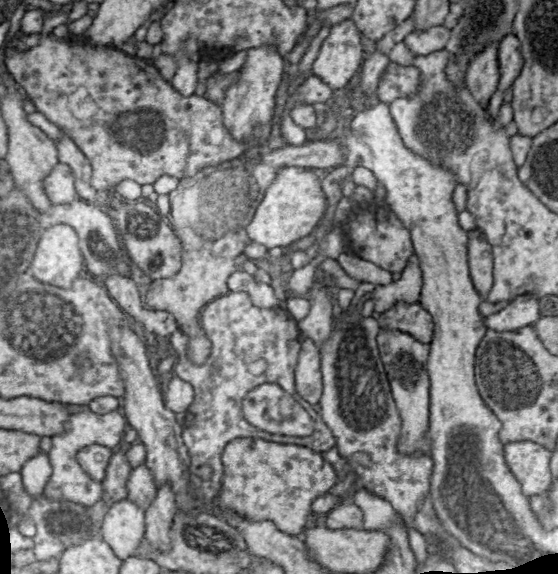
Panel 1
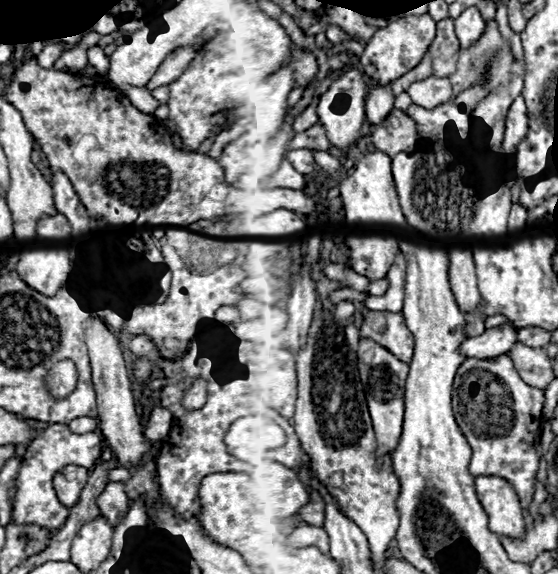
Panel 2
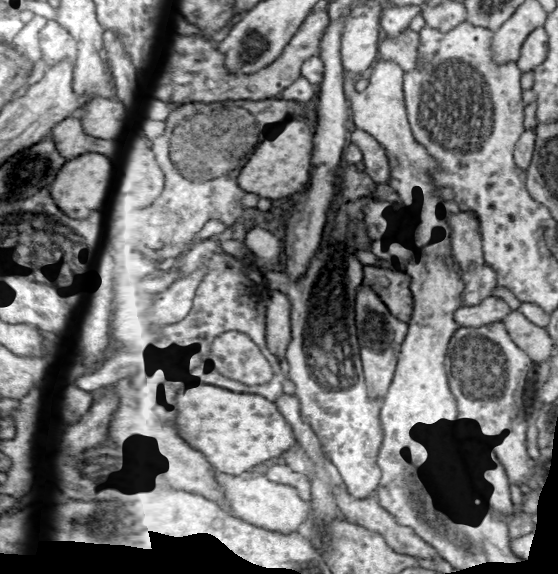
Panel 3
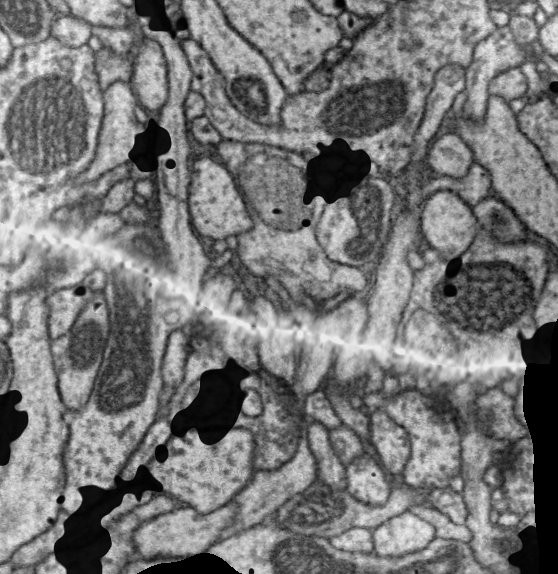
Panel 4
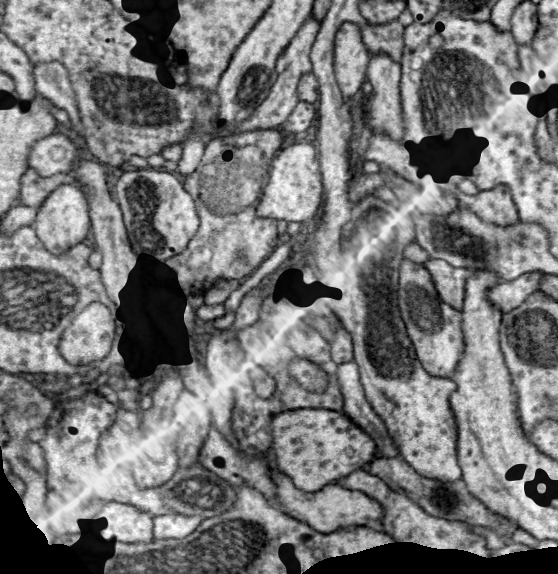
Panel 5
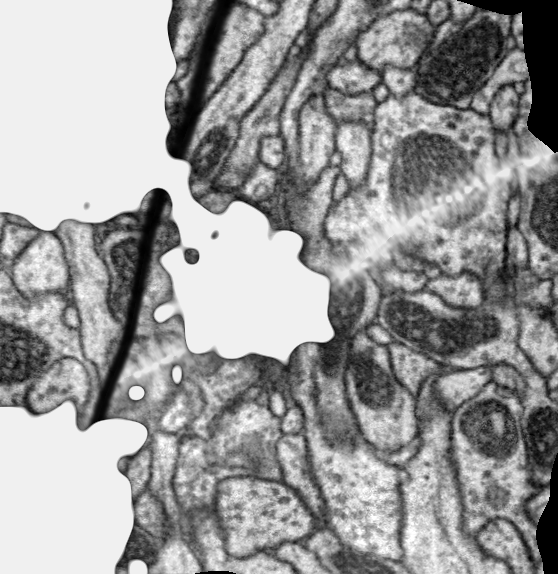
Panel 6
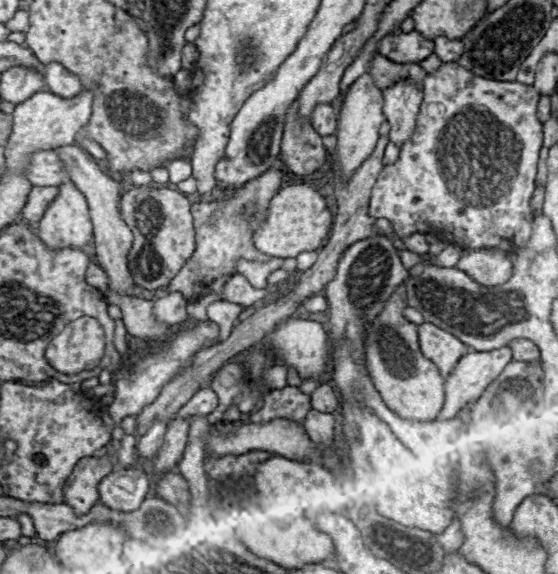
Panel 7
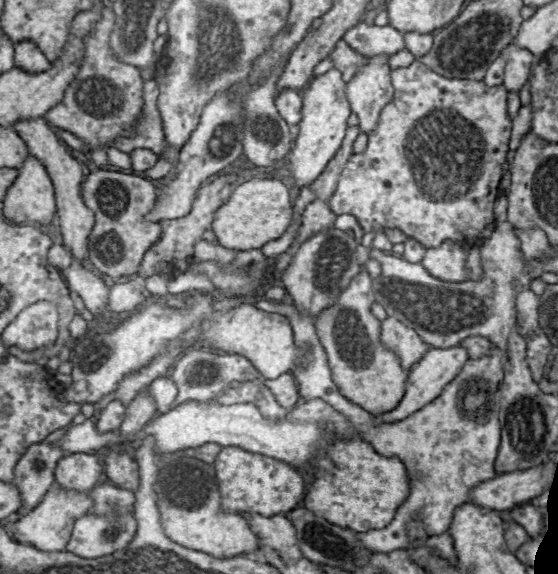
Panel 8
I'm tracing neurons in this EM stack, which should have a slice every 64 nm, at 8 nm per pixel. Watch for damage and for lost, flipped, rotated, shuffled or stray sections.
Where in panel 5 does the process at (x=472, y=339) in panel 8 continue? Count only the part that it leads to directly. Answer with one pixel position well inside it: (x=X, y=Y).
(x=555, y=285)

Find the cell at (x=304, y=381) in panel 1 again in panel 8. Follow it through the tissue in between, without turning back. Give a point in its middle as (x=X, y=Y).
(x=288, y=396)

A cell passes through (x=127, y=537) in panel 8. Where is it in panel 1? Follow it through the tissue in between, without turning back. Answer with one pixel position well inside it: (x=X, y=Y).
(x=136, y=571)

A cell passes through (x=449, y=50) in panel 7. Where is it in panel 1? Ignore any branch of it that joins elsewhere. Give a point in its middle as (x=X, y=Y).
(x=435, y=38)

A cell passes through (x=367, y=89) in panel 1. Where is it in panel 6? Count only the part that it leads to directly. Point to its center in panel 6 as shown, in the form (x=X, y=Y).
(x=354, y=78)

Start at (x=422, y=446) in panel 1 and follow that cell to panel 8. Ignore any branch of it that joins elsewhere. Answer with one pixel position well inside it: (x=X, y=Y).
(x=367, y=374)

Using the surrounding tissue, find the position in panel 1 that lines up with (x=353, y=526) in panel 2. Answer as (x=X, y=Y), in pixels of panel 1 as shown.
(x=386, y=502)

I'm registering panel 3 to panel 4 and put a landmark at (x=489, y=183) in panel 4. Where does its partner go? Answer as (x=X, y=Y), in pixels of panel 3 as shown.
(x=52, y=135)

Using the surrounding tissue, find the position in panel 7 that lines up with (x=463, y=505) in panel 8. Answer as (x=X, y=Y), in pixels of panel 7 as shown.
(x=525, y=500)

